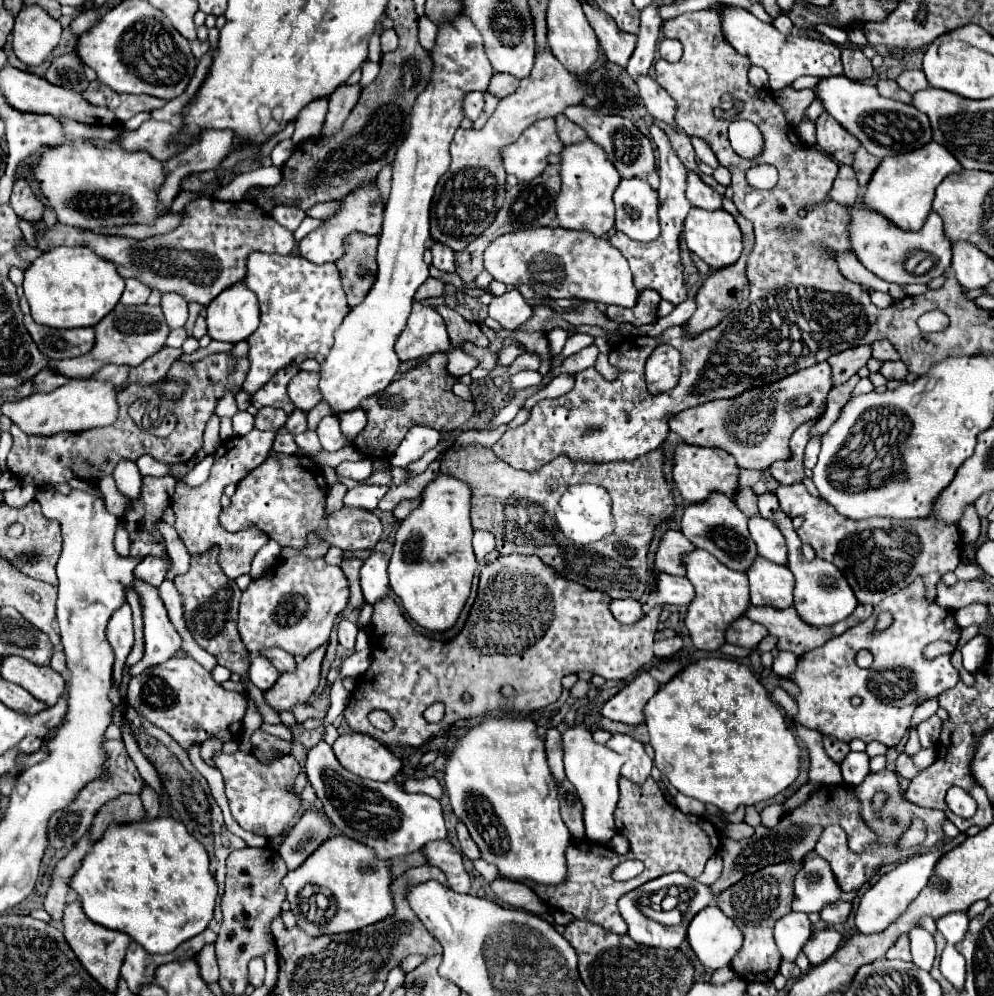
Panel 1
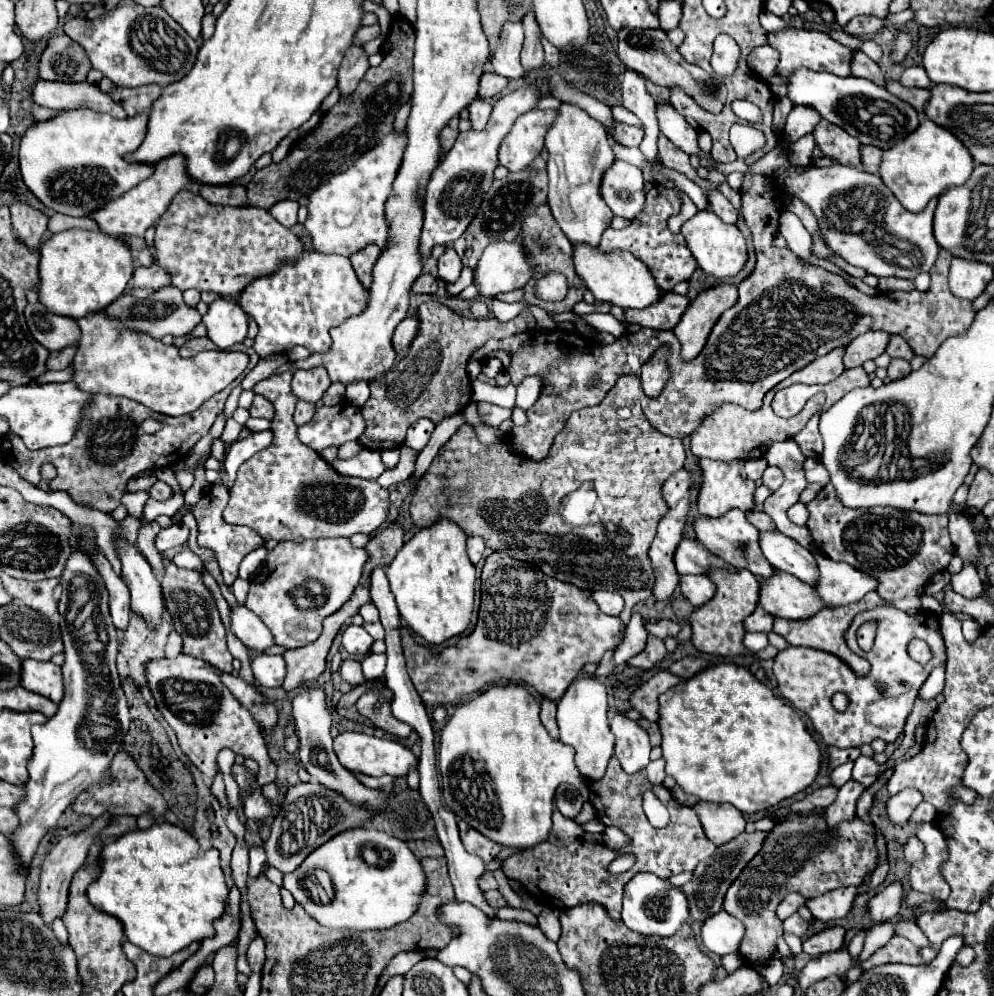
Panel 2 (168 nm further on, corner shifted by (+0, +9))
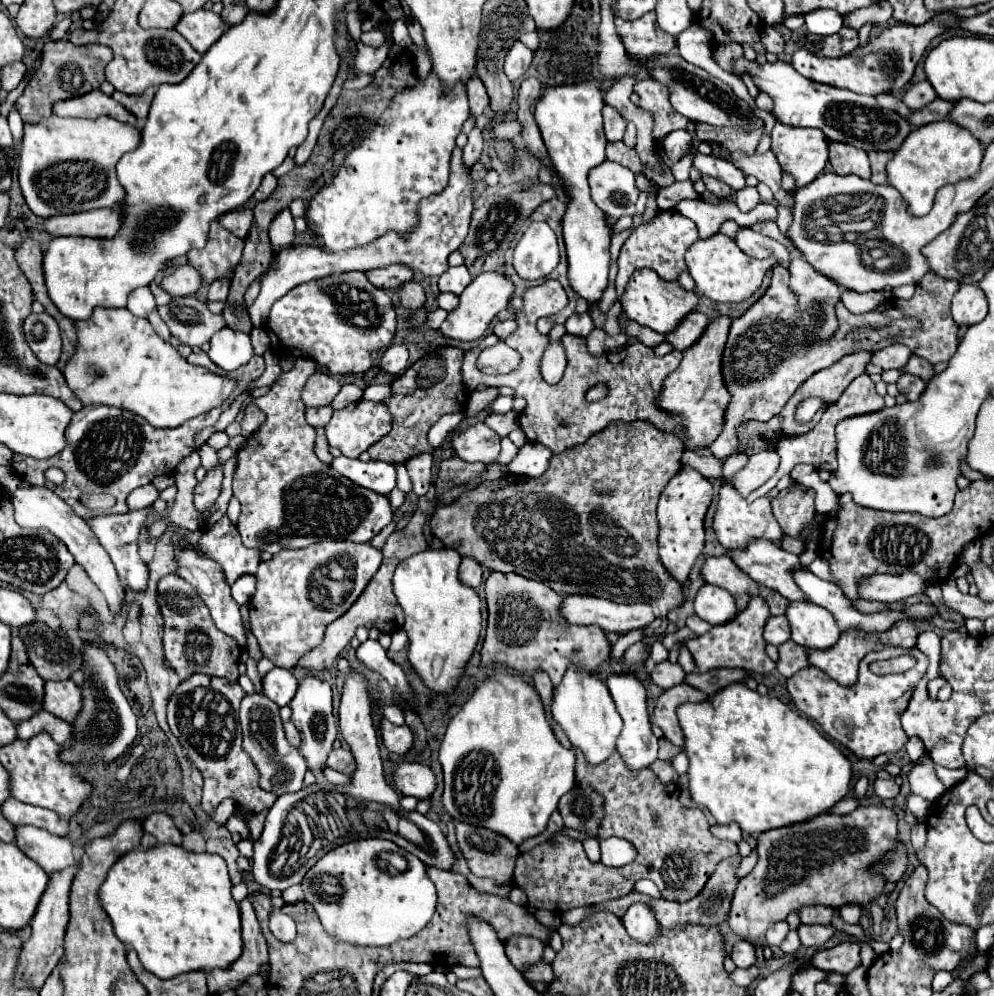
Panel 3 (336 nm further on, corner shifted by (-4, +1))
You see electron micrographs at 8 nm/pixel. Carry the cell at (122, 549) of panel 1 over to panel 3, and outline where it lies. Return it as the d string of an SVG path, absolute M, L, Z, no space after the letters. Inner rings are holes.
M150 483L132 491L127 498L127 506L130 511L142 509L152 505L158 496L158 490Z

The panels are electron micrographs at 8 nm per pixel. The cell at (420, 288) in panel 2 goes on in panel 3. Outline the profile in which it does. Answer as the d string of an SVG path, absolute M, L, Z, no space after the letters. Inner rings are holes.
M409 281L401 287L401 305L405 307L411 307L411 309L421 309L425 303L427 303L427 293L425 289L421 287L421 283L415 283L415 281Z

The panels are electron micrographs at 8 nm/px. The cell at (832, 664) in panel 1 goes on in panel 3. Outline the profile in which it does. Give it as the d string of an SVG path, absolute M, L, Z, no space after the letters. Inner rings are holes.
M883 645L879 651L867 653L859 665L859 681L853 687L843 687L821 669L807 665L799 669L793 677L787 679L787 691L799 711L811 717L819 727L837 743L845 745L853 755L873 759L881 753L893 755L907 743L907 733L901 727L901 715L911 701L911 693L915 691L917 683L925 677L929 667L929 657L919 651L919 647L903 649L901 645ZM899 655L913 655L917 665L905 673L891 673L891 675L875 675L869 671L871 661L891 659Z

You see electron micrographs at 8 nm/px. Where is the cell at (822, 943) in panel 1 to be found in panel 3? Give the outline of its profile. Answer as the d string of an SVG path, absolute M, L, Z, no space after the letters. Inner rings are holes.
M845 941L845 943L839 943L839 945L831 947L831 949L817 951L811 957L811 965L815 965L817 969L823 969L823 971L837 971L837 973L847 975L855 967L861 965L859 943Z

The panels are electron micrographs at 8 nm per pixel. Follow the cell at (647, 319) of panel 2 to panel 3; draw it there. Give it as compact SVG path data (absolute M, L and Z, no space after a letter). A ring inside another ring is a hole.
M699 311L689 313L689 315L681 321L679 329L675 329L675 333L667 333L665 339L667 339L667 343L671 343L675 349L683 351L683 349L691 347L691 345L699 339L699 335L701 335L703 329L707 327L707 323L709 323L709 317L707 317L707 315L703 315L703 313L699 313Z

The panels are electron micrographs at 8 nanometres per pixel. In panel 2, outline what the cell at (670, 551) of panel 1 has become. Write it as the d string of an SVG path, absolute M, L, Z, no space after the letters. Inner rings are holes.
M683 539L675 551L675 565L681 575L693 575L693 573L709 573L711 567L725 569L725 571L737 571L731 565L725 565L719 557L715 557L709 549L705 549L697 539Z

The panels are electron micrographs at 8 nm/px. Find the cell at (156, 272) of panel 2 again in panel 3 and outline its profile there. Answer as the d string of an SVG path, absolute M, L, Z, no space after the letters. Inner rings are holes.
M185 265L163 277L159 287L167 291L171 297L185 297L185 295L193 295L201 287L201 277L193 267Z

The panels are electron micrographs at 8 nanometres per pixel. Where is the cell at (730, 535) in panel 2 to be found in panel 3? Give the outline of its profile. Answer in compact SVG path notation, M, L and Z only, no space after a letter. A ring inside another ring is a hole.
M749 541L745 549L727 551L727 557L743 569L753 581L779 591L789 601L807 599L803 591L795 585L791 577L791 569L799 567L799 559L793 553L783 551L779 545L771 541Z

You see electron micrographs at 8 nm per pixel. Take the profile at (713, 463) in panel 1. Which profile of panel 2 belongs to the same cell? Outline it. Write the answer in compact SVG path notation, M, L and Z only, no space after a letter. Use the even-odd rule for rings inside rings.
M701 459L699 463L703 469L703 487L699 491L697 507L703 517L721 517L729 509L741 509L745 513L755 509L755 501L753 501L755 483L747 479L745 469L743 469L743 461L723 463L723 461L713 461L713 459Z

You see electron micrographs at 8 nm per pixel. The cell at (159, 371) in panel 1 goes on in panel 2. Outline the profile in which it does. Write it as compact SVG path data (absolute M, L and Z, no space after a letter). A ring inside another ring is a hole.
M105 311L89 313L75 321L81 329L79 347L71 363L77 387L87 393L127 397L155 413L171 417L193 413L247 369L249 357L245 353L203 351L185 359L175 345L165 345L147 333L137 333Z

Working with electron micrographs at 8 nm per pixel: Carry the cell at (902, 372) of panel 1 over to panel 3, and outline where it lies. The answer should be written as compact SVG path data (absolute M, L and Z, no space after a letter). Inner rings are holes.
M901 373L901 377L897 379L897 389L899 393L903 393L907 399L917 399L923 389L925 389L925 381L915 377L915 375L907 375L907 373Z

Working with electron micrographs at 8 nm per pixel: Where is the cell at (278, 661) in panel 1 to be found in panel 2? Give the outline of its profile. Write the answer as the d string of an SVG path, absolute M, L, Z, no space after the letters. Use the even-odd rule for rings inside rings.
M235 605L231 607L231 621L229 621L231 633L249 649L255 649L261 653L263 649L273 645L273 637L269 629L263 625L259 617L245 605Z

